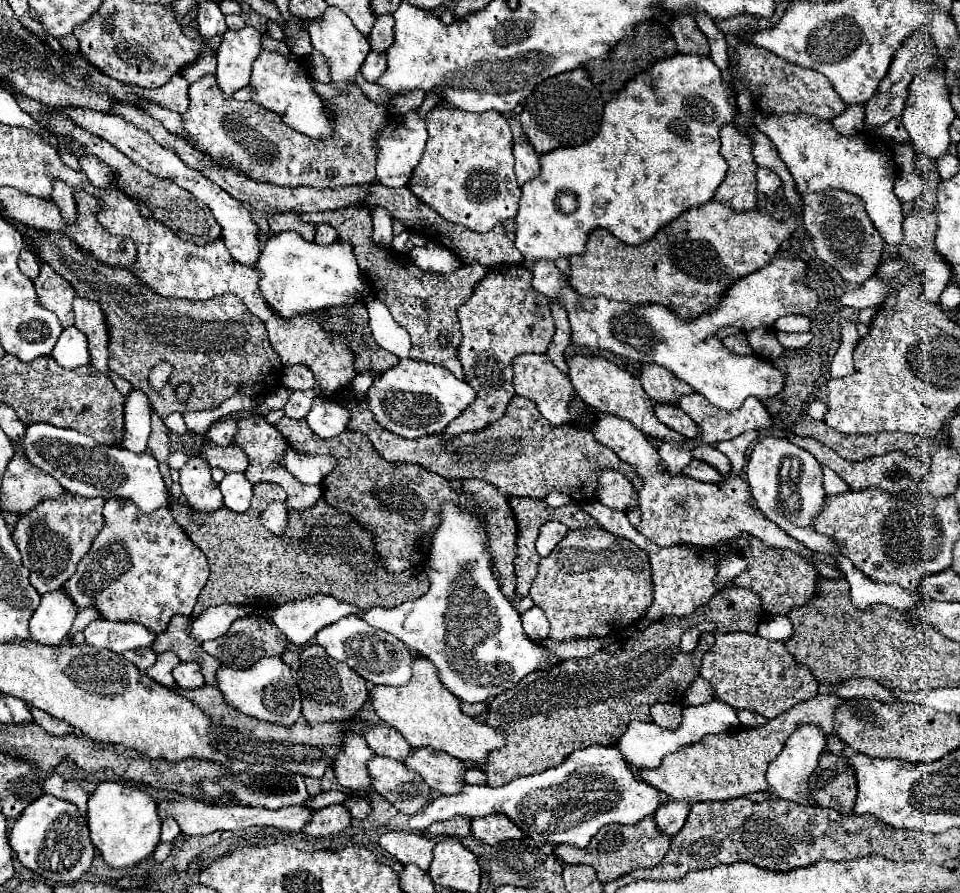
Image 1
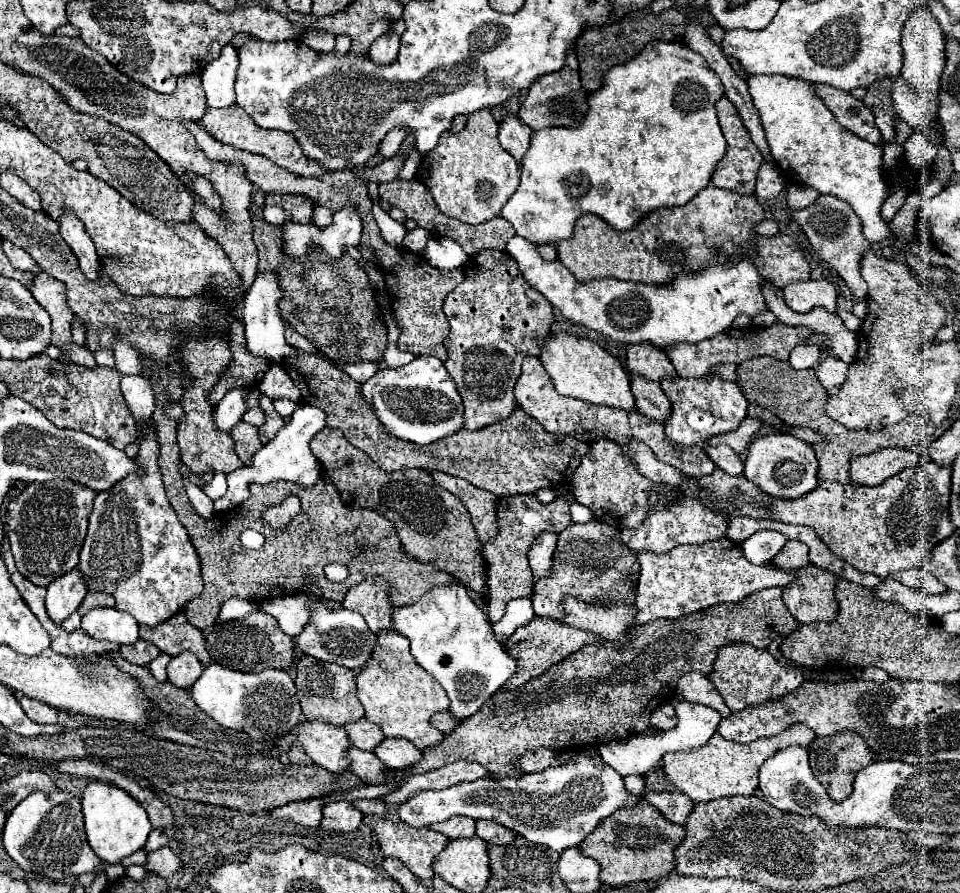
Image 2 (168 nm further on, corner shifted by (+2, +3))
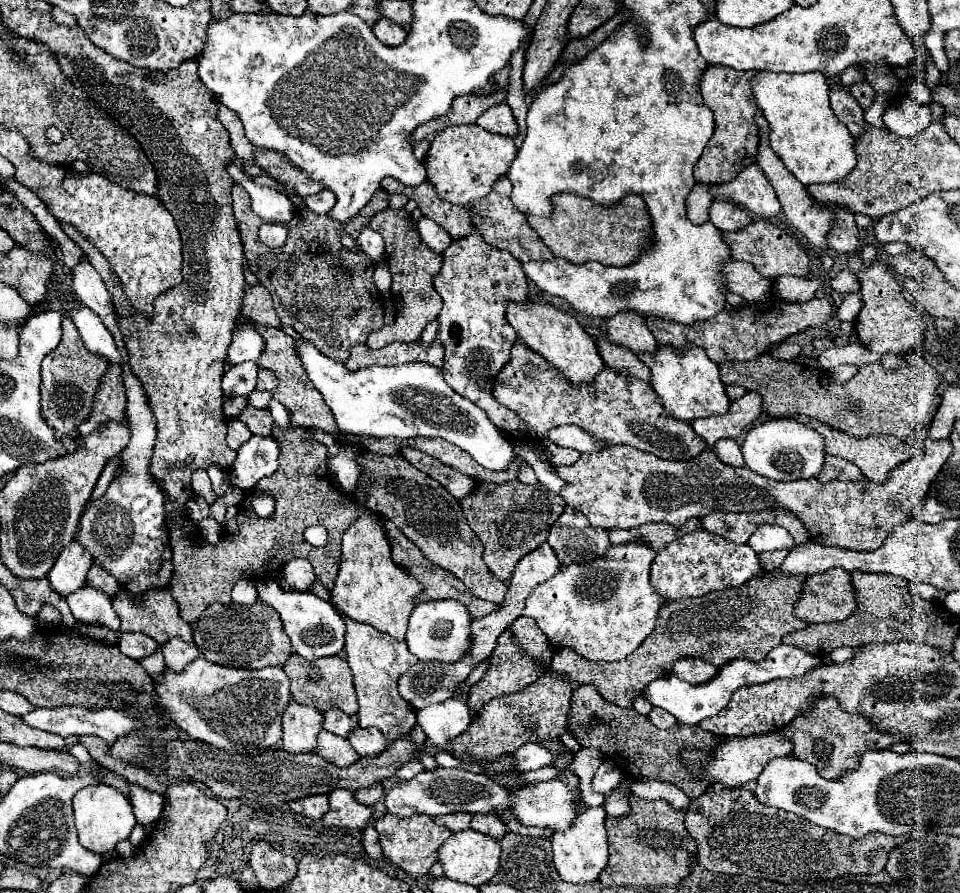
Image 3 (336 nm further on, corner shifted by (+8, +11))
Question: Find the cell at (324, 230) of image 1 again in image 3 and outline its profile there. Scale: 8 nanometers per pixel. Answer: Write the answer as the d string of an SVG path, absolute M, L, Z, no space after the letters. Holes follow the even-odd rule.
M323 190L319 194L313 194L313 196L305 198L305 204L315 214L327 214L335 206L335 198L333 198L333 192Z

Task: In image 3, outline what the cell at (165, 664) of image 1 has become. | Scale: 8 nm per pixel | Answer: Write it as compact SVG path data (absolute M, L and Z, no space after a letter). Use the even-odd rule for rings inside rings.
M157 648L151 656L147 656L147 658L143 658L141 660L141 664L143 664L143 668L155 678L157 674L161 674L163 670L165 670L165 662L163 662L163 654L161 654L161 648Z

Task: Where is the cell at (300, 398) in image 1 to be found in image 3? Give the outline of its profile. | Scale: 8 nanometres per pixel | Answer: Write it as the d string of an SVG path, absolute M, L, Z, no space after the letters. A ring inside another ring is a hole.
M253 390L253 394L249 394L249 398L247 398L247 402L253 404L255 408L267 408L271 400L273 400L273 394L269 390L265 390L265 392Z

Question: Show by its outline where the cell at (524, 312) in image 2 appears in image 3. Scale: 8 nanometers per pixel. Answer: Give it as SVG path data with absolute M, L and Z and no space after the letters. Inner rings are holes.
M473 232L451 242L443 252L443 268L433 282L435 290L443 298L443 310L437 318L437 340L445 350L445 382L457 394L485 410L497 428L513 434L525 434L527 428L521 418L501 406L493 396L495 378L509 362L511 348L517 342L517 334L505 316L507 302L529 302L529 284L521 270L521 262L517 262L509 250L495 248L487 244L479 232Z

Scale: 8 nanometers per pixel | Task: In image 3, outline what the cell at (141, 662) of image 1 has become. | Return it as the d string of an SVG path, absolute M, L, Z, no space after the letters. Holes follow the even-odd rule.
M125 632L119 634L119 650L133 660L143 660L145 656L153 654L157 646L159 644L145 634L125 634Z

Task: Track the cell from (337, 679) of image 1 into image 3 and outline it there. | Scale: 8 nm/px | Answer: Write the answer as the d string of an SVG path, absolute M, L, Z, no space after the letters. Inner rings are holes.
M291 654L291 658L283 666L285 674L291 680L291 696L295 702L313 706L319 712L327 712L331 708L339 708L349 716L357 714L357 696L355 696L355 686L353 686L353 676L347 666L347 662L339 656L327 656L327 658L317 658L317 660L305 660L299 654Z

